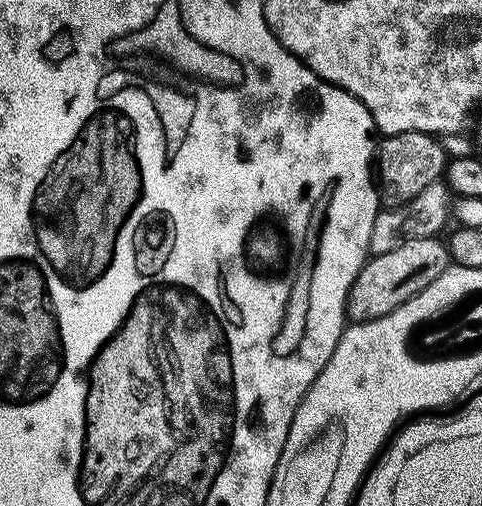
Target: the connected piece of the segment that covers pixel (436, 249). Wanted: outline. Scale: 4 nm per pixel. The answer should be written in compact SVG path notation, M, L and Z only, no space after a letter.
M439 237L406 240L406 244L401 244L390 252L371 255L358 272L354 284L350 284L347 321L369 322L394 312L394 308L418 296L422 288L434 284L434 280L438 280L438 276L442 276L442 272L446 272L449 265L448 247Z

